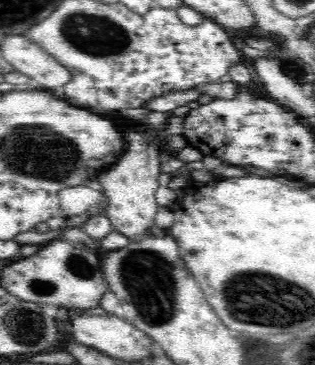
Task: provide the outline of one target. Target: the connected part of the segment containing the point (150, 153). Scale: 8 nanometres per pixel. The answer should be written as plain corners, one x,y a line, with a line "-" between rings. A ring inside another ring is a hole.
135,130
128,131
124,135
126,145
116,162
110,161
97,174
97,180
103,188
103,195
107,197
107,207
104,214
109,217
113,229
122,233
130,240
142,237
149,227
154,226
154,216
158,211
158,202
155,193
159,188
158,176
160,175
160,161
158,155
160,149
154,144
153,137
149,133
140,135

